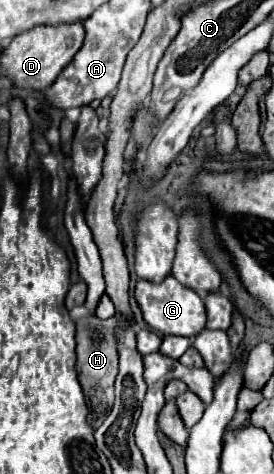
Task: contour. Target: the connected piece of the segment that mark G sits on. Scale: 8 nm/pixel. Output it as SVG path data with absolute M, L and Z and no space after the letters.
M167 276L161 284L149 284L145 280L139 280L135 286L135 300L143 312L145 322L161 334L185 336L195 340L195 336L205 328L203 300L191 288L185 288L183 284L179 284L173 276Z

